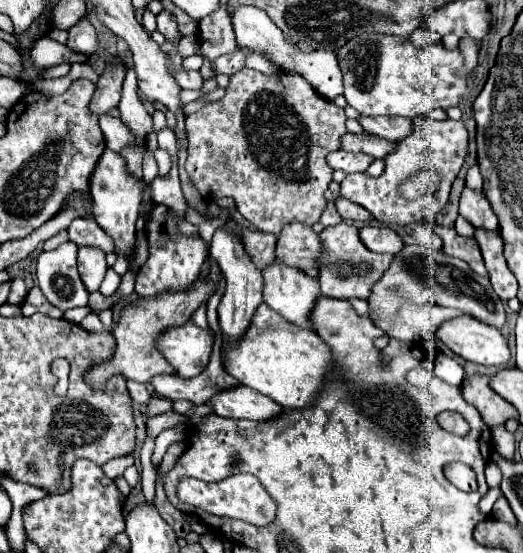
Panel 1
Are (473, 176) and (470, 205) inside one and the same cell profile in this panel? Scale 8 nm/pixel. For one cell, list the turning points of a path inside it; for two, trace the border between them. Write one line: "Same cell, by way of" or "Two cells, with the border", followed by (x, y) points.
Two cells, with the border (466, 186), (470, 189), (473, 189), (474, 191), (483, 190)

